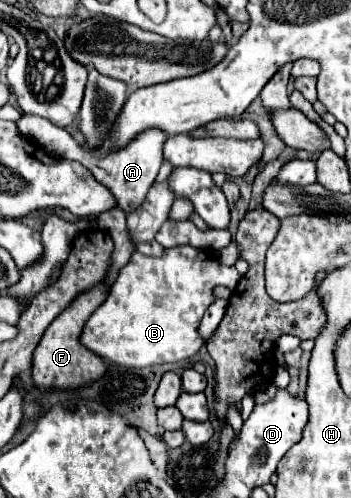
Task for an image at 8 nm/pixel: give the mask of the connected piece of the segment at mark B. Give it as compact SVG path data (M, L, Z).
M177 245L177 247L165 249L159 259L133 253L129 263L123 269L119 269L109 297L87 319L83 335L81 335L81 343L93 353L97 353L99 357L105 357L107 361L113 361L129 369L143 369L149 365L175 363L175 361L189 359L205 343L199 335L199 323L207 307L215 301L213 287L225 285L233 289L239 277L241 275L237 273L237 269L219 263L215 253L211 251L205 253L203 249L197 249L191 245Z

